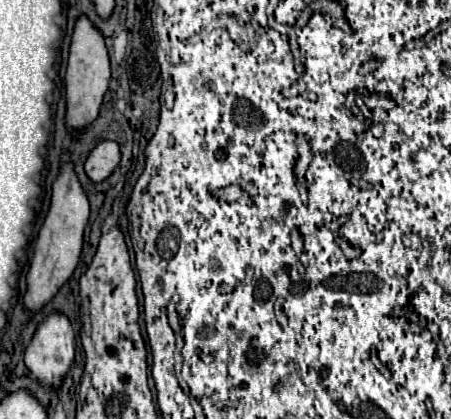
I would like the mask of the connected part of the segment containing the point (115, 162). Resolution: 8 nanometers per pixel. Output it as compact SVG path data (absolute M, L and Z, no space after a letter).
M105 140L91 150L85 162L85 172L91 178L91 182L99 184L111 176L111 172L119 166L119 160L121 160L121 152L117 142Z

